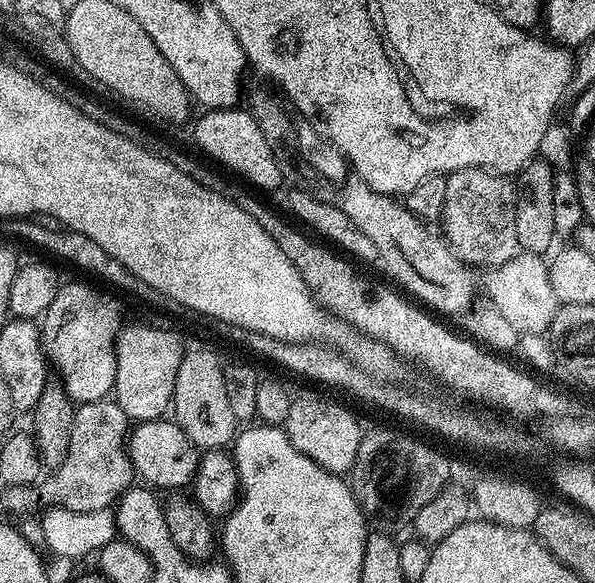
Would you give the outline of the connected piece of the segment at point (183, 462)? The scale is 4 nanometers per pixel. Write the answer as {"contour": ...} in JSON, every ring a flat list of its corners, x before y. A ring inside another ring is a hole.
{"contour":[[162,419,159,421,142,421,134,424,129,430,127,438,127,448,129,450,129,458,133,464,133,472,138,478,141,477,146,486,152,487,154,490,173,489,169,491,181,491,181,489,190,484,193,476,197,474,197,464,201,461,201,453,196,445,191,443,191,439,187,439,187,435,178,427,176,420]]}

